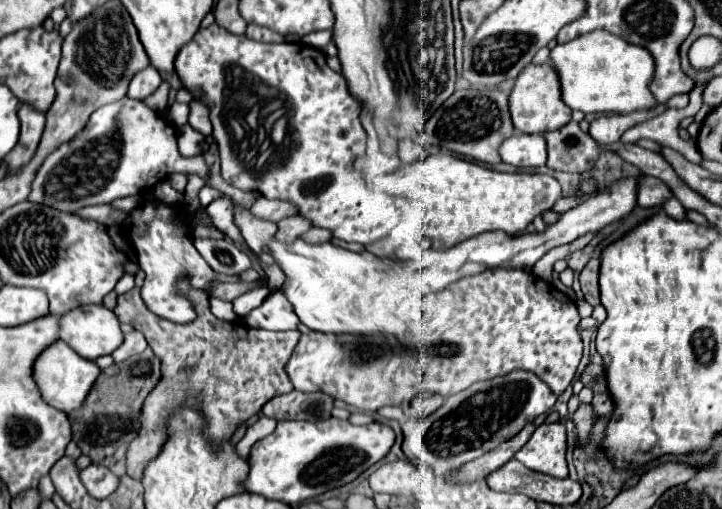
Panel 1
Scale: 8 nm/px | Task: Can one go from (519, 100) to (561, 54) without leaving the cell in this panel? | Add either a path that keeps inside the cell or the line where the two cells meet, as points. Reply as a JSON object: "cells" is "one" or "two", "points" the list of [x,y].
{"cells":"two","points":[[549,62],[556,70],[556,73],[559,74],[563,102],[572,111]]}

